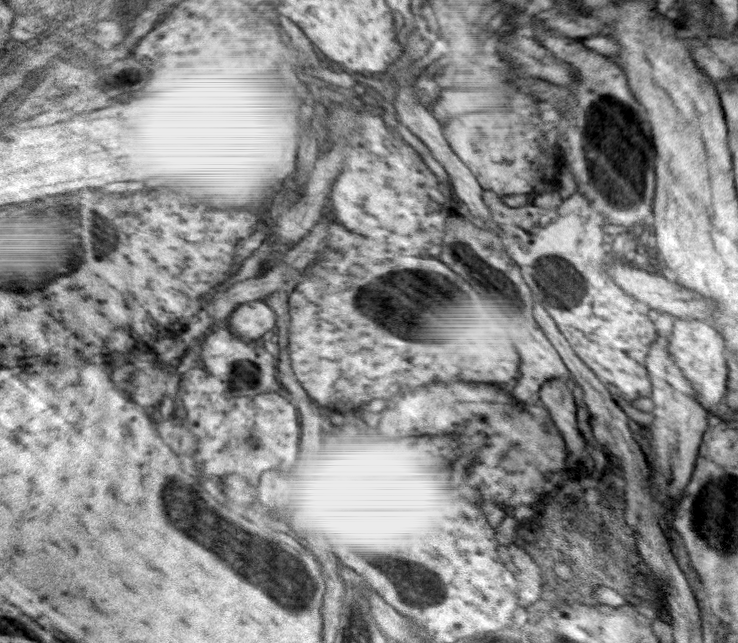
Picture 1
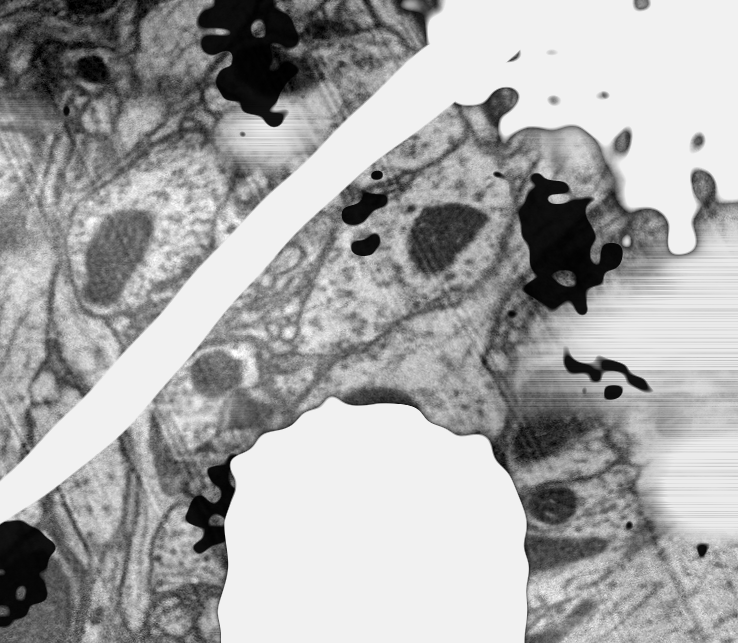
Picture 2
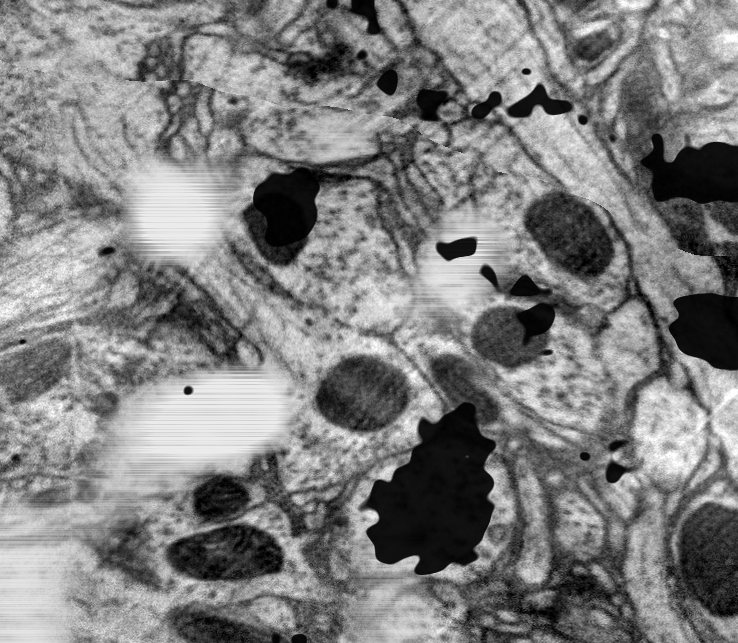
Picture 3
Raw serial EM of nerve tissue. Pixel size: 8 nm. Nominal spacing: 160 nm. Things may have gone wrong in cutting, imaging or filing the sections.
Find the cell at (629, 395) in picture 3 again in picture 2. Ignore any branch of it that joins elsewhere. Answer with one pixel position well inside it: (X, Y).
(90, 351)

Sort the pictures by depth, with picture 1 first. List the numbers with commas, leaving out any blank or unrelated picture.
1, 3, 2

